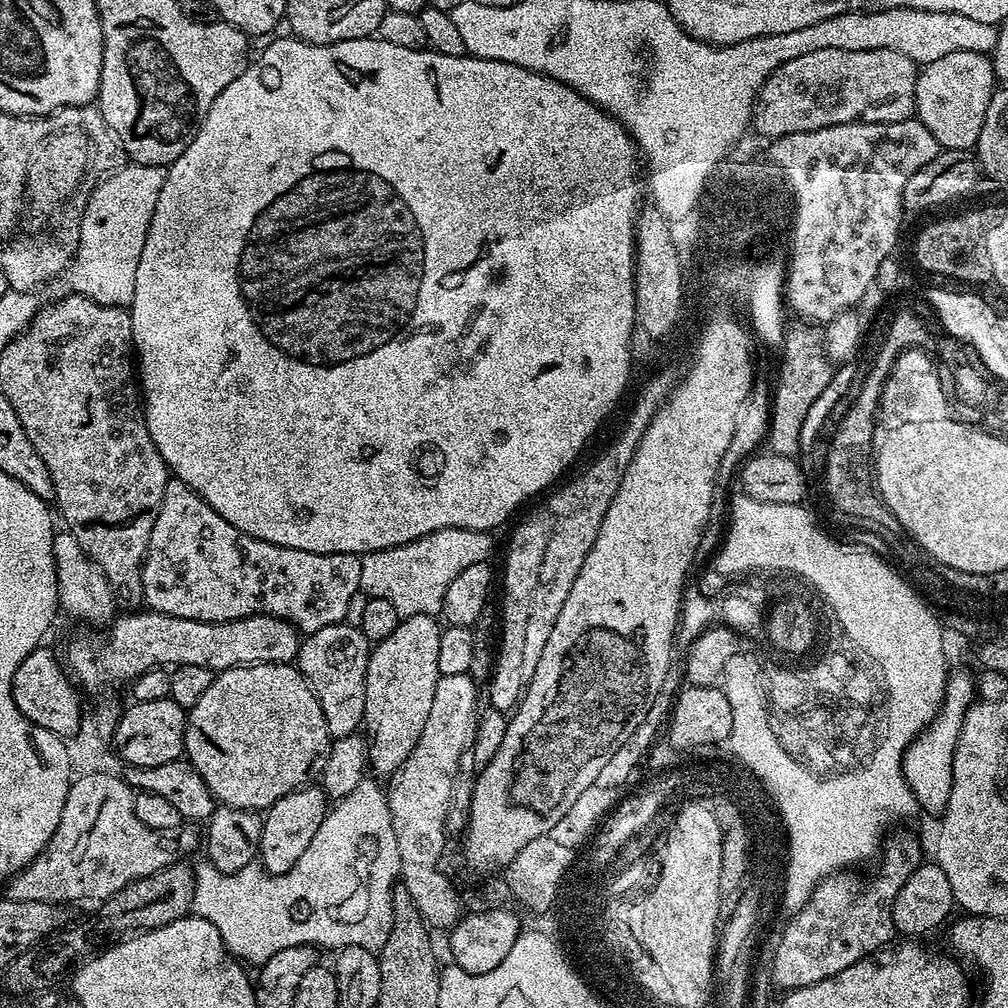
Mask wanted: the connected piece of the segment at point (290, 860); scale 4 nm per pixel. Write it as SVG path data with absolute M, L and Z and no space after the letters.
M305 786L295 792L278 798L263 813L264 825L262 826L262 838L258 849L258 860L265 872L280 876L283 872L289 872L306 854L306 846L314 842L314 834L318 834L318 826L322 826L330 807L329 797L323 787Z

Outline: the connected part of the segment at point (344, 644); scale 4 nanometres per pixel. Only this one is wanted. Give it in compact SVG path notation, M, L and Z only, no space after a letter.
M341 622L307 633L300 645L298 667L315 692L333 738L353 735L363 725L366 706L366 666L370 641L355 623Z

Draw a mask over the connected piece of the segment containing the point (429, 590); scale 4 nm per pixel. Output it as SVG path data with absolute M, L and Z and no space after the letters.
M447 528L426 534L409 544L367 553L360 561L360 587L369 597L386 598L403 618L443 613L446 590L466 566L485 563L492 552L492 532Z

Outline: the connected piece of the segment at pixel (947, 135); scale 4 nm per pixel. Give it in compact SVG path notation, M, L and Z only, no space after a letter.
M955 52L954 54L946 54L919 69L916 78L915 119L921 120L926 126L926 130L930 130L930 134L934 134L934 138L939 142L941 149L975 149L978 134L982 130L986 106L990 106L990 98L997 87L996 72L992 69L991 59L985 53Z

